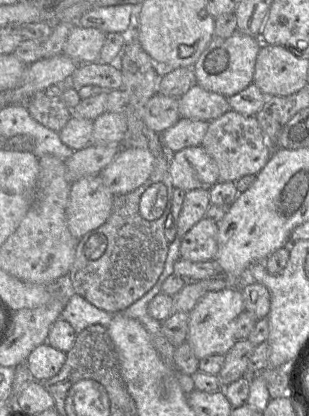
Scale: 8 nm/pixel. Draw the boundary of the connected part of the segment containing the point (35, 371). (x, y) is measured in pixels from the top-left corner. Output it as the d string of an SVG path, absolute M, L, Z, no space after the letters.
M47 342L38 345L28 356L26 364L31 378L44 382L59 373L66 361L66 353Z

